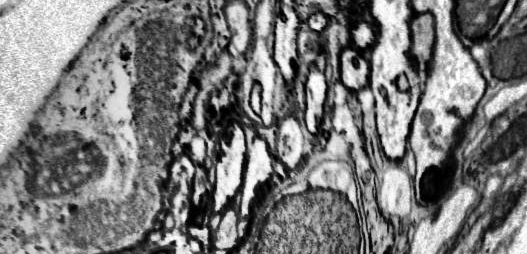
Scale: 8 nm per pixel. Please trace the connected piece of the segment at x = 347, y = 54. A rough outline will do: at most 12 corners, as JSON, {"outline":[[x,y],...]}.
{"outline":[[352,48],[340,54],[340,80],[352,92],[368,86],[368,62]]}

